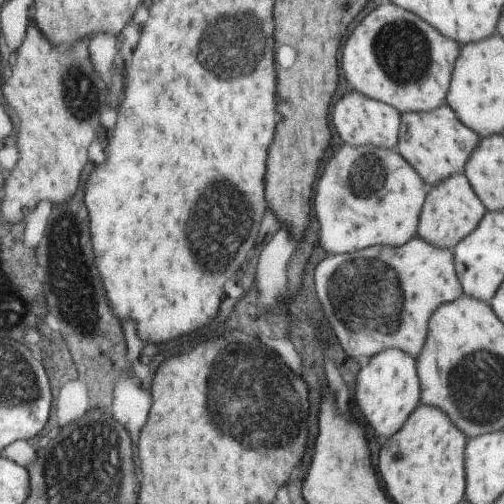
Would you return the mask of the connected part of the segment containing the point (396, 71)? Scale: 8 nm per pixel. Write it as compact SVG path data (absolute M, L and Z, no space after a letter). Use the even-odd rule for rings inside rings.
M388 1L378 6L376 10L372 10L354 28L350 42L346 42L346 58L342 58L342 70L346 80L352 84L352 88L362 90L362 94L366 94L368 98L389 103L401 113L430 113L430 110L438 109L440 102L444 102L450 88L454 62L459 57L461 57L461 46L456 40L448 40L446 36L436 32L430 24L426 24L422 18Z

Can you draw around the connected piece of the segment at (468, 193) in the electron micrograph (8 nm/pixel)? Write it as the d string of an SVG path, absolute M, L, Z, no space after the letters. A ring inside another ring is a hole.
M464 172L454 174L453 177L446 178L441 184L432 186L423 206L418 218L417 235L426 242L433 243L434 246L448 249L453 249L458 242L469 237L484 220L487 212L480 198L476 196L476 192L472 190Z

